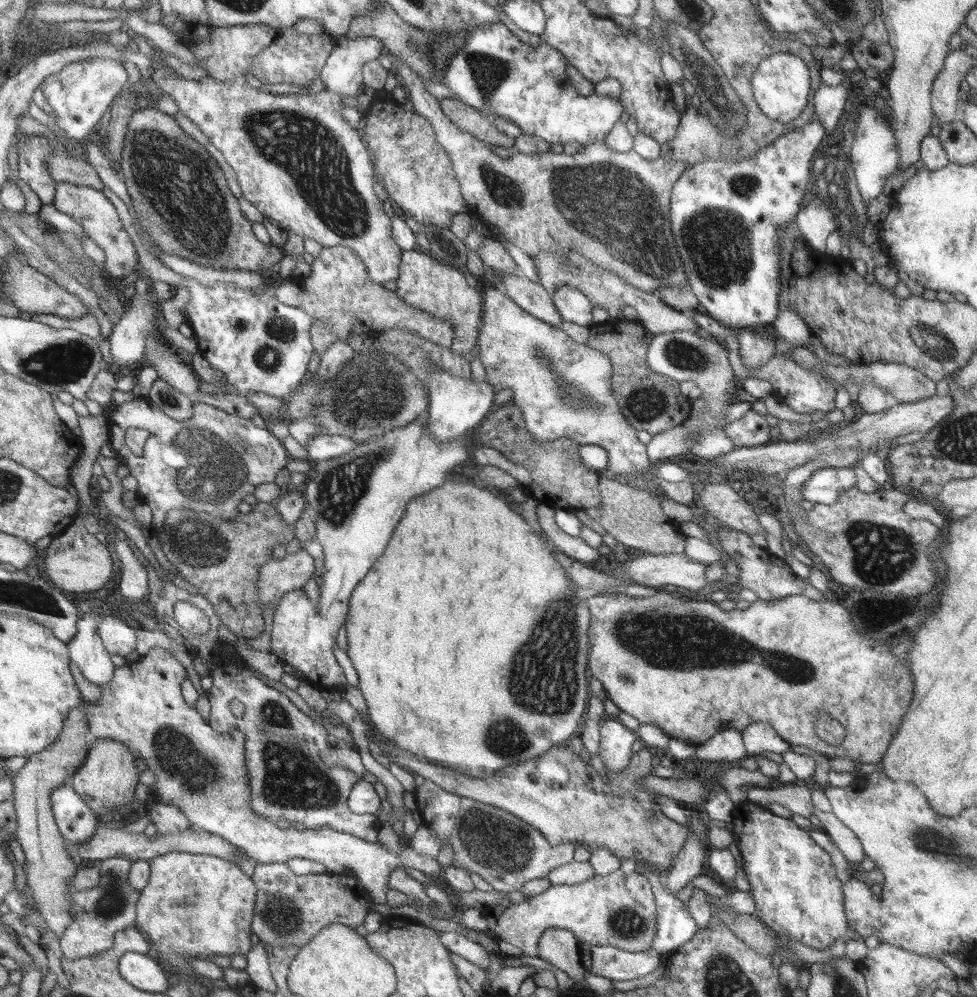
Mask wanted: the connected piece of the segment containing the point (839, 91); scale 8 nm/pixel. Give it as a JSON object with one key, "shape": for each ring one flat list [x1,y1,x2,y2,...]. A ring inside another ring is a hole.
{"shape":[[822,83,812,92,811,108,816,117,822,121,826,132,829,133,836,128,837,121,844,112,848,98,848,89,843,84,828,86]]}

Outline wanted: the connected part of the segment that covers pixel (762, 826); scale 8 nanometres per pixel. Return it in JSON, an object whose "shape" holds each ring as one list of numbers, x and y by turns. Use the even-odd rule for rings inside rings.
{"shape":[[750,801,736,804,731,813,732,834,742,853,743,869,750,881,749,893,755,900,756,911,764,925,781,937,792,937,812,948,824,949,849,930,846,906,842,906,842,882,836,878,836,870,826,850,822,850,806,830,798,828,791,819,780,818,767,808]]}

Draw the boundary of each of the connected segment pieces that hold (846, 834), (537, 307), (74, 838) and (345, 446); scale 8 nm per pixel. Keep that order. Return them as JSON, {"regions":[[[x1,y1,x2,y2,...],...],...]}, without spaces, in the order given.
{"regions":[[[813,808,813,814,820,819,824,825,820,828,828,837,830,837,835,847,842,852,848,863,862,863,865,859,865,853,861,843,852,832,847,828,833,813,822,812]],[[505,274,496,276,504,285,505,293,514,300,520,308,526,310,539,320,547,324,562,327,562,315,554,307,552,294,548,292,539,282,532,282,529,278,520,274]],[[69,783,51,792,51,804,59,831,72,849,72,857,76,857,76,862,82,864,83,860,75,854,75,846,91,840,101,826,101,821]],[[318,434,304,445,308,461,312,464,318,461,330,460,340,455,346,455,352,448,358,447,360,443,348,436]]]}

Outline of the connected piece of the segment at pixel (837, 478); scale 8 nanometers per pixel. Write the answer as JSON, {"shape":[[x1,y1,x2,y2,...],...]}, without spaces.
{"shape":[[820,468,804,482,802,495,808,502,831,505,838,501,840,493,856,486,853,468]]}

